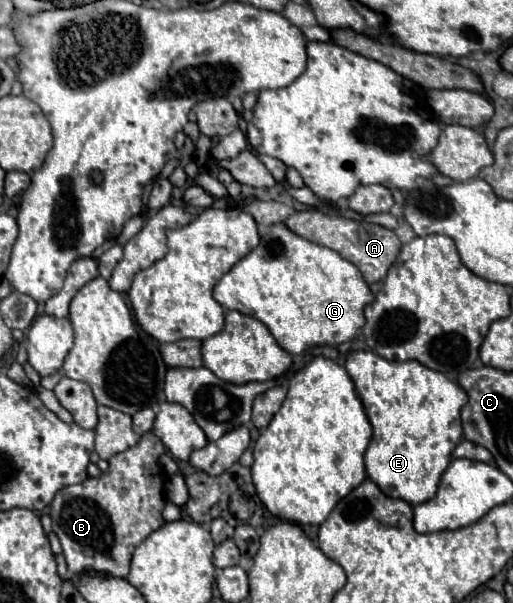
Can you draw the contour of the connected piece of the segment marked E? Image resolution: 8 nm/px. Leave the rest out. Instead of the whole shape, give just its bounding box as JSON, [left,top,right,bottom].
[345,351,467,505]

